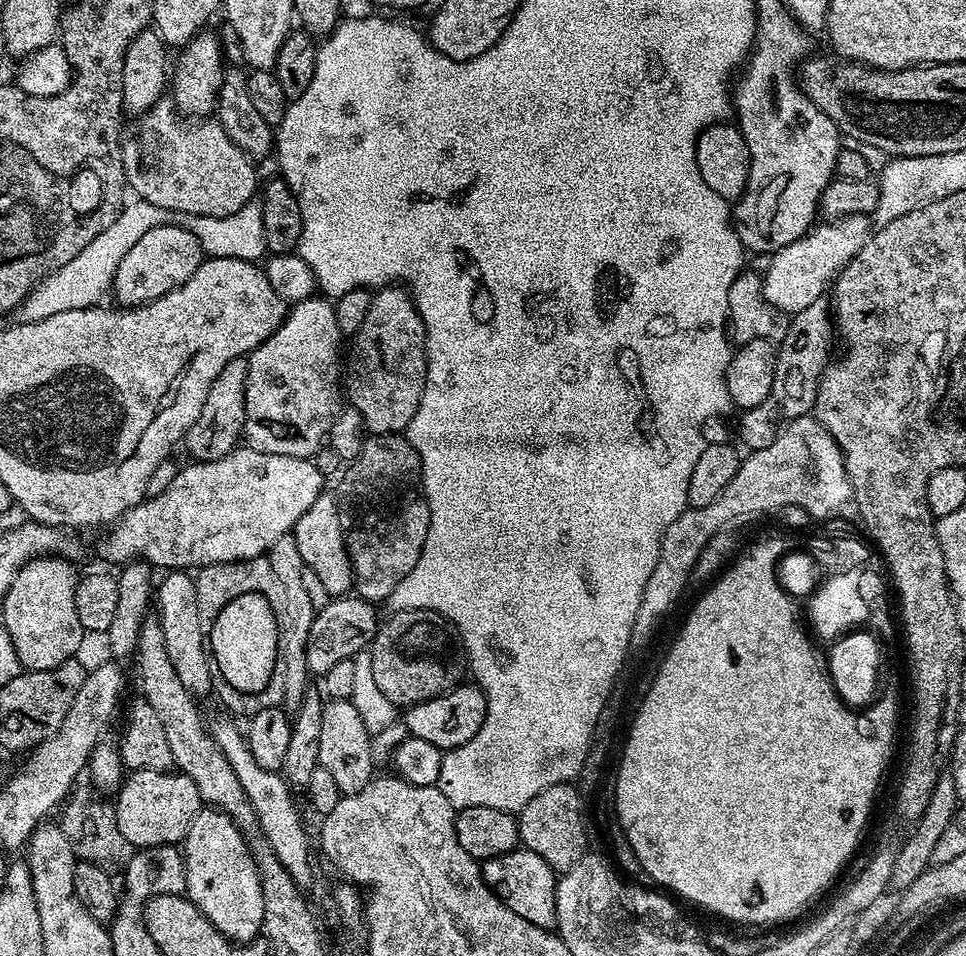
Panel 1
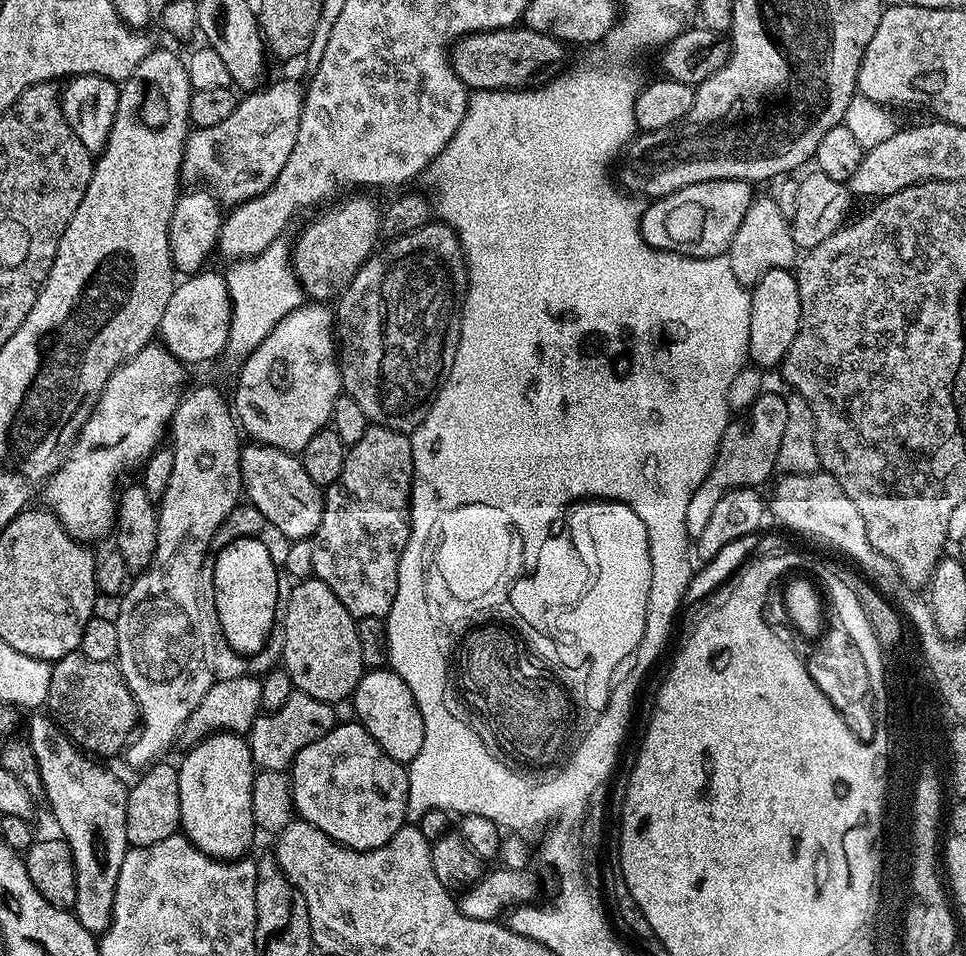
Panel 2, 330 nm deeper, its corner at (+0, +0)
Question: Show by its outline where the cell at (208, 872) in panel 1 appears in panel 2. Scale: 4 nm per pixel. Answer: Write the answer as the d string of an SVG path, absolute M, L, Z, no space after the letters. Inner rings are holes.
M213 732L205 740L187 749L184 761L178 764L178 802L182 835L198 850L216 860L239 860L249 855L248 847L258 836L254 815L251 814L251 786L257 774L247 739L239 732Z

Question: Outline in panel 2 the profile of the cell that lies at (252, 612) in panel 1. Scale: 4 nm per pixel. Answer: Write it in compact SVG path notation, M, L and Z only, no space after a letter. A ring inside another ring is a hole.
M238 537L215 553L213 562L213 596L218 622L226 642L245 658L263 653L274 624L274 608L278 601L280 572L262 542L254 537Z

